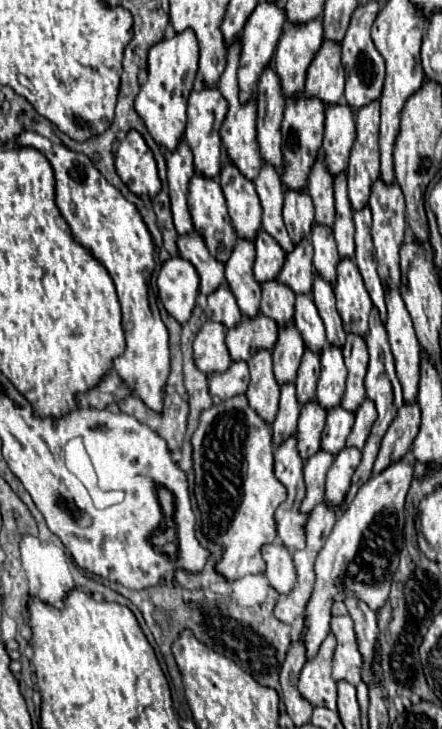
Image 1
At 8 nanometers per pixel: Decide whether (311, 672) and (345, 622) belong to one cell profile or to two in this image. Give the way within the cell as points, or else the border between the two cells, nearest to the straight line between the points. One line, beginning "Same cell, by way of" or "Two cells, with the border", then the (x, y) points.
Two cells, with the border (331, 630), (333, 631), (333, 636), (336, 636), (337, 639), (336, 650), (334, 651), (333, 656), (332, 669), (332, 677), (337, 682)

